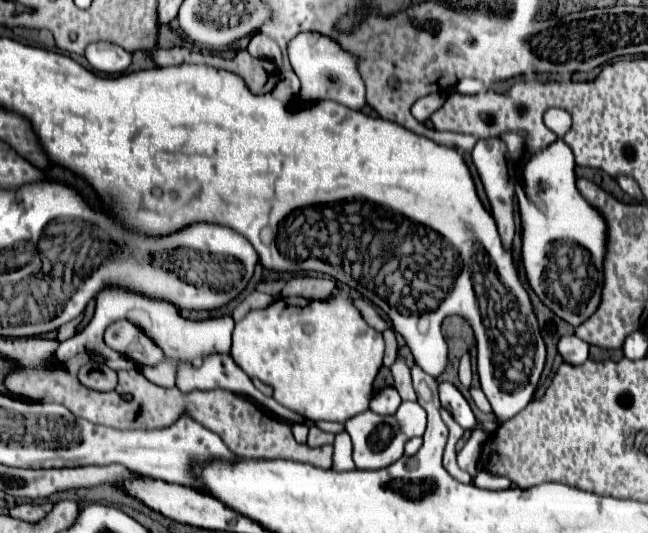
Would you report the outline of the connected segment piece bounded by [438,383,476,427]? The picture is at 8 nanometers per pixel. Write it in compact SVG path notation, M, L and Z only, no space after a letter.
M440 383L438 391L440 391L442 407L448 409L460 425L464 425L464 427L474 427L476 425L476 417L470 409L470 403L466 401L466 397L452 383Z

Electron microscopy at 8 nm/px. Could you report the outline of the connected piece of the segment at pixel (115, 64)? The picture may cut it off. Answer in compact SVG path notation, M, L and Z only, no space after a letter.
M90 43L84 57L92 69L102 73L124 73L132 65L132 53L114 43Z

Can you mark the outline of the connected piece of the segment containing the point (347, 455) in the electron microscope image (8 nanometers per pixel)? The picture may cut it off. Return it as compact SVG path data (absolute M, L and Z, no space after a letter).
M340 447L338 453L334 453L334 465L332 465L332 469L336 469L336 471L350 471L350 469L354 469L352 449Z

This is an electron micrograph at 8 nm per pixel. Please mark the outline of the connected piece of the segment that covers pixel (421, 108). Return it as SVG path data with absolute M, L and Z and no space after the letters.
M434 93L434 95L426 95L422 99L418 99L414 105L412 105L412 115L416 121L420 123L426 123L430 119L430 115L440 109L444 103L444 97L440 93Z

